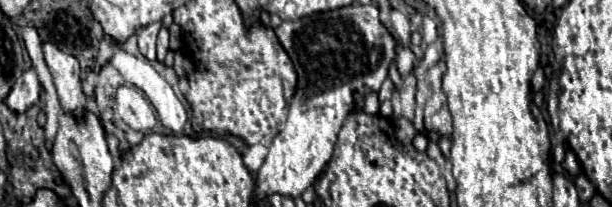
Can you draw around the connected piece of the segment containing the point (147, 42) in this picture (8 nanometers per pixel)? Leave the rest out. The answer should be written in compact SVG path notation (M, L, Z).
M151 23L151 25L145 25L137 31L137 37L139 37L139 51L155 61L155 43L157 43L157 33L161 29L161 23Z

